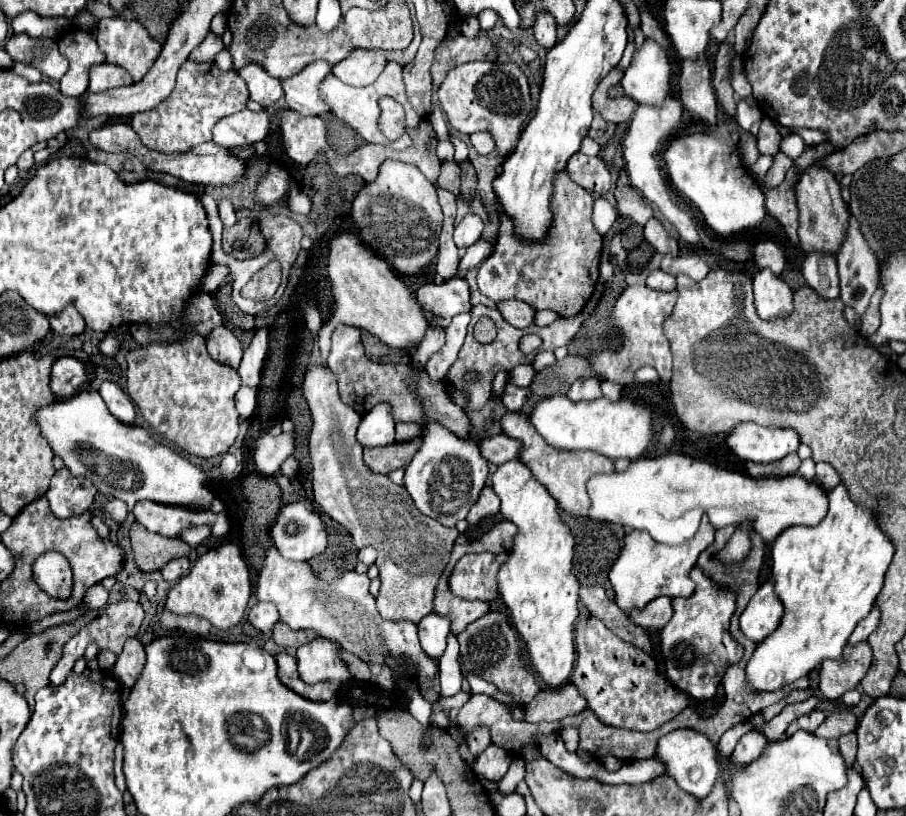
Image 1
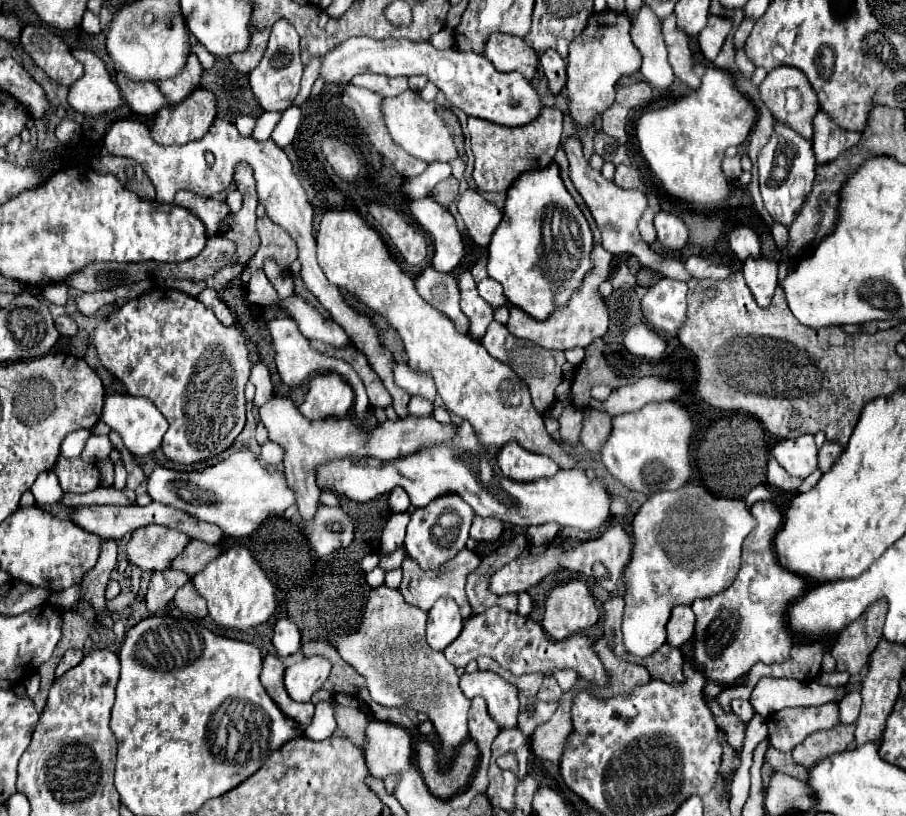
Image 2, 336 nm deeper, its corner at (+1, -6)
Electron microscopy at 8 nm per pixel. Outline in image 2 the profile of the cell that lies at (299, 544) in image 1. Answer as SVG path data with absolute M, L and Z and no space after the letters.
M318 505L310 523L304 525L306 539L318 557L330 555L334 549L348 547L354 537L354 523L340 507Z

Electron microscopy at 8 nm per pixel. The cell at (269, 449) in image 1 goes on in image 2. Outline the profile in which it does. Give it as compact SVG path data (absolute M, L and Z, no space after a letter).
M336 373L316 375L310 381L306 401L298 407L308 421L318 419L344 419L354 403L354 391L350 395L350 385Z

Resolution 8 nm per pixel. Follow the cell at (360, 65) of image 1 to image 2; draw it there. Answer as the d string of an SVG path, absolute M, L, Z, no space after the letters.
M370 73L356 75L352 79L352 83L358 87L366 87L366 89L370 89L382 97L394 97L394 95L408 89L406 77L386 77L386 75L370 75Z

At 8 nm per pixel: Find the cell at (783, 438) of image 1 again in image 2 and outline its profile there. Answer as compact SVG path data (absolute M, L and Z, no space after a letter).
M802 435L798 439L778 441L770 449L770 457L778 459L778 463L788 471L788 475L800 479L808 477L814 469L818 469L816 455L818 447L814 443L814 435Z

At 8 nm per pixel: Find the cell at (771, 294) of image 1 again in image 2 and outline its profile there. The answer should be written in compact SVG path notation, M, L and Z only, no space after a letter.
M766 257L744 261L744 279L760 307L768 307L778 285L778 265Z

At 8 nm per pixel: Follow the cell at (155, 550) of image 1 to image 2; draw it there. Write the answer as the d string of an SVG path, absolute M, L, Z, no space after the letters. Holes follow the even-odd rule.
M190 541L184 547L182 555L172 559L170 567L176 569L176 571L184 571L188 577L192 577L198 571L202 571L218 555L220 555L220 549L216 545L208 545L208 543L202 543L202 541ZM212 547L214 547L214 555L212 555Z

